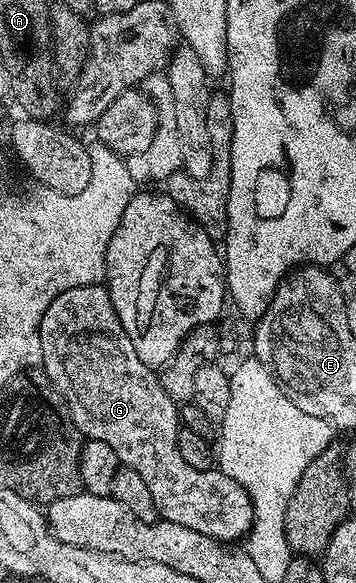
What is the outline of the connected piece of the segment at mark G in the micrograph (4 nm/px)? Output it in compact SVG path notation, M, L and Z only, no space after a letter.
M83 285L67 289L51 301L48 312L41 318L41 367L61 394L61 400L82 436L107 441L122 465L135 469L135 473L143 477L147 489L151 489L151 497L155 497L158 516L164 522L187 525L187 529L226 541L241 541L248 536L253 525L253 500L249 498L249 492L221 470L191 469L191 465L179 457L178 404L167 397L158 372L139 361L139 353L135 353L135 345L131 345L127 329L123 329L119 313L115 313L115 305L111 305L108 287Z

